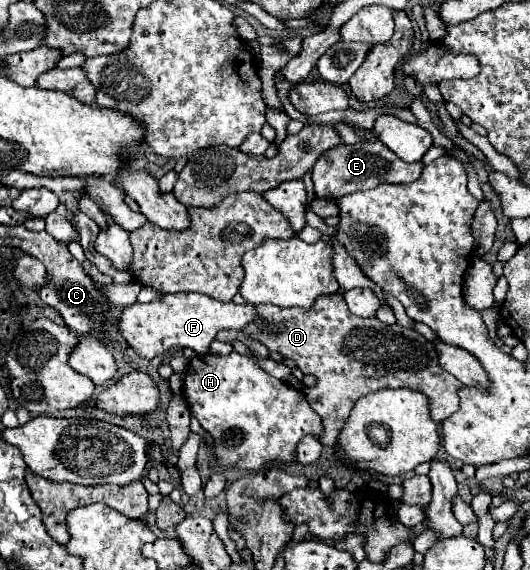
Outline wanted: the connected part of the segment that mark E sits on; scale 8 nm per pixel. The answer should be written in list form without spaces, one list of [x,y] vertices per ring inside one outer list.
[[[340,144],[328,152],[324,152],[318,162],[312,168],[312,182],[314,182],[314,194],[318,198],[340,198],[344,194],[356,192],[356,190],[368,190],[376,188],[380,182],[392,182],[392,184],[408,184],[420,176],[424,168],[424,162],[404,162],[400,160],[386,144]]]

